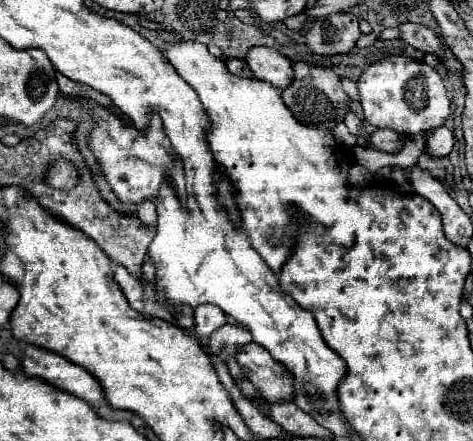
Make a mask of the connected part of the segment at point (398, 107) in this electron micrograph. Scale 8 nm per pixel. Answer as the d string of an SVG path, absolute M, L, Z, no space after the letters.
M383 55L365 65L357 87L365 121L379 129L415 135L441 127L451 111L451 101L441 73L425 61L417 61L409 55Z

